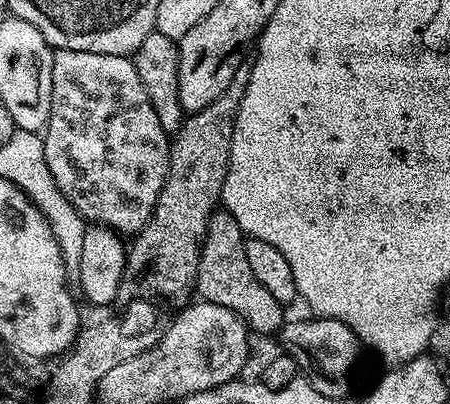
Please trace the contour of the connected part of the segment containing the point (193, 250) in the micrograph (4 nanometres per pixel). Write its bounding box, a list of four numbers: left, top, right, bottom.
[116,72,250,308]

